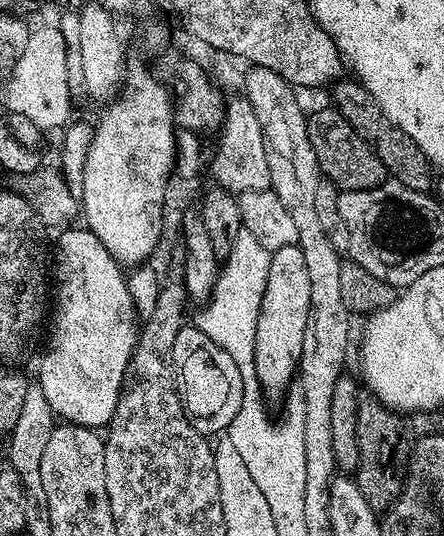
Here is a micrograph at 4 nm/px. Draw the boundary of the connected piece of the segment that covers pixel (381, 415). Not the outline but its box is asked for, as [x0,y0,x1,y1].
[357,394,413,514]

